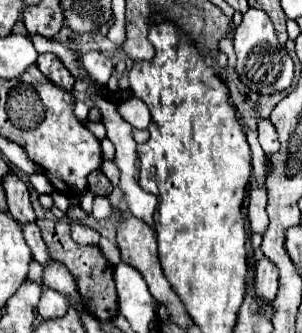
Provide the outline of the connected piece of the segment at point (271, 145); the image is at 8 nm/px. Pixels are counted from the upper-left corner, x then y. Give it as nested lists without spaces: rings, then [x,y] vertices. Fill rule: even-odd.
[[[264,118],[258,120],[258,140],[267,155],[276,153],[280,149],[276,129],[270,120],[264,120]]]

